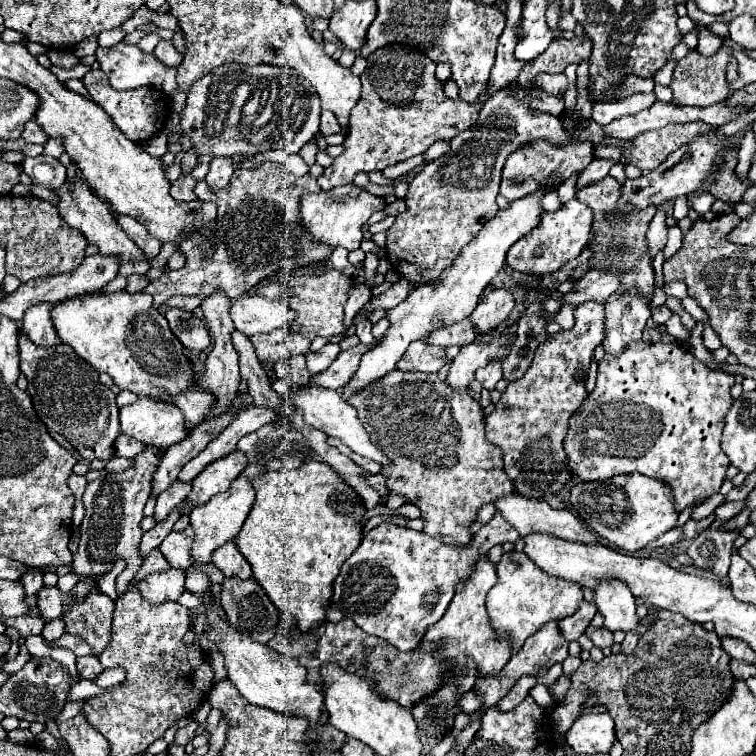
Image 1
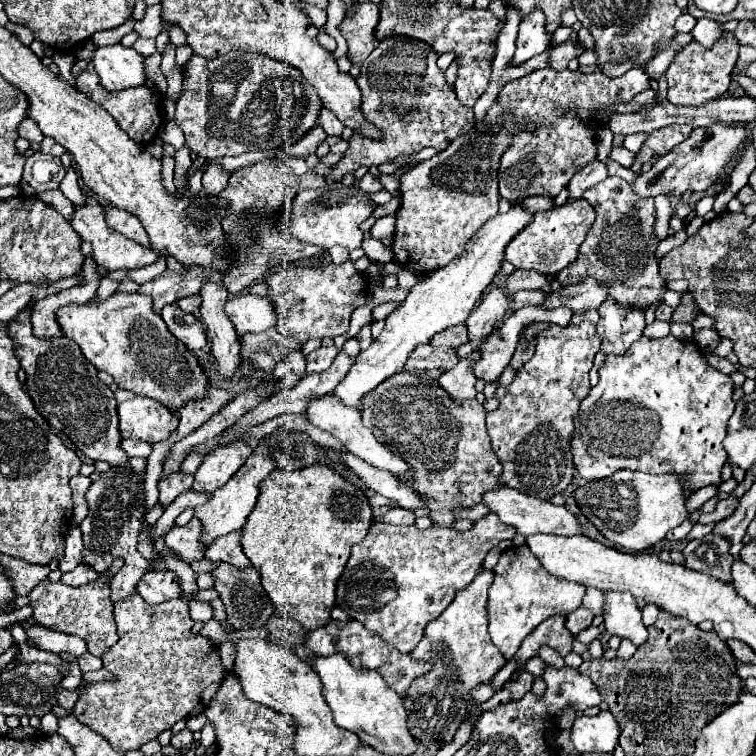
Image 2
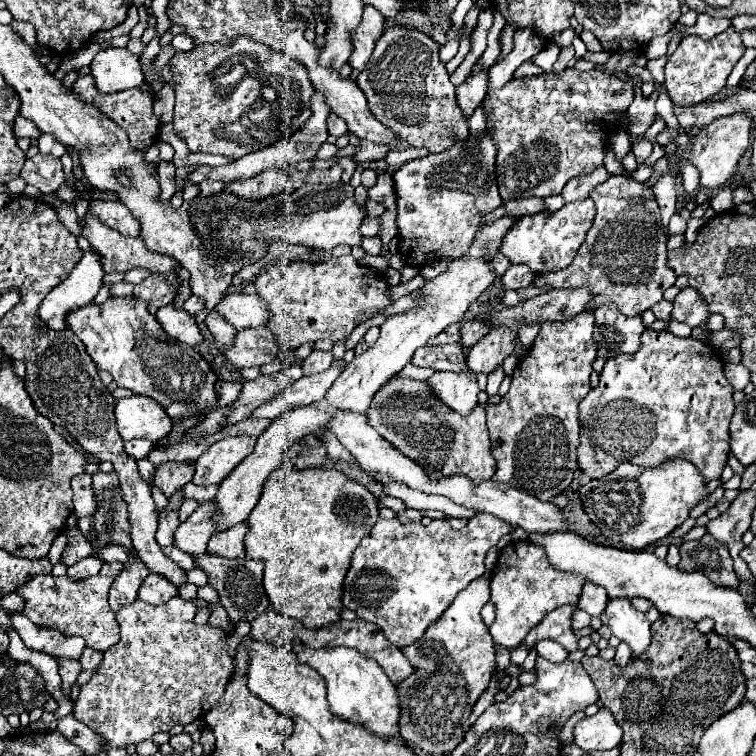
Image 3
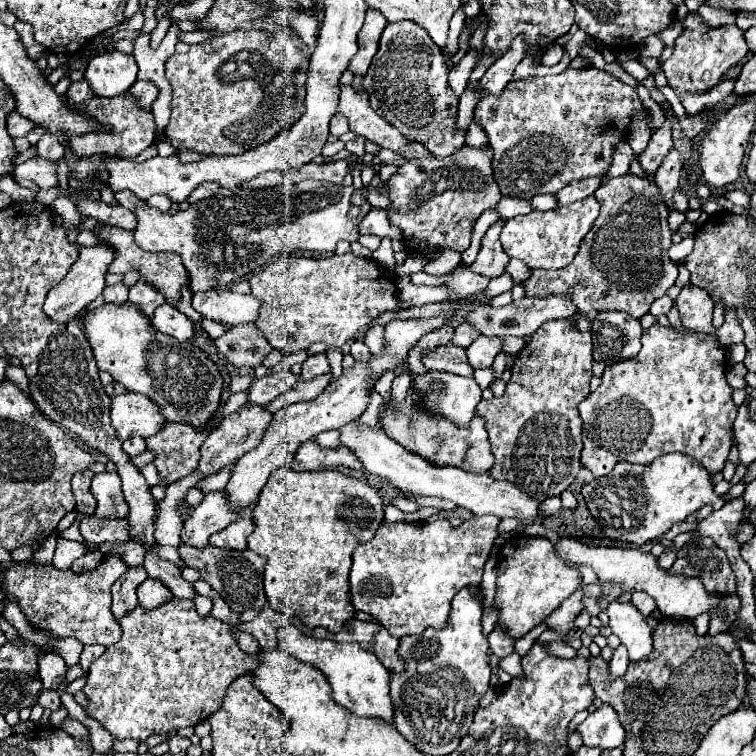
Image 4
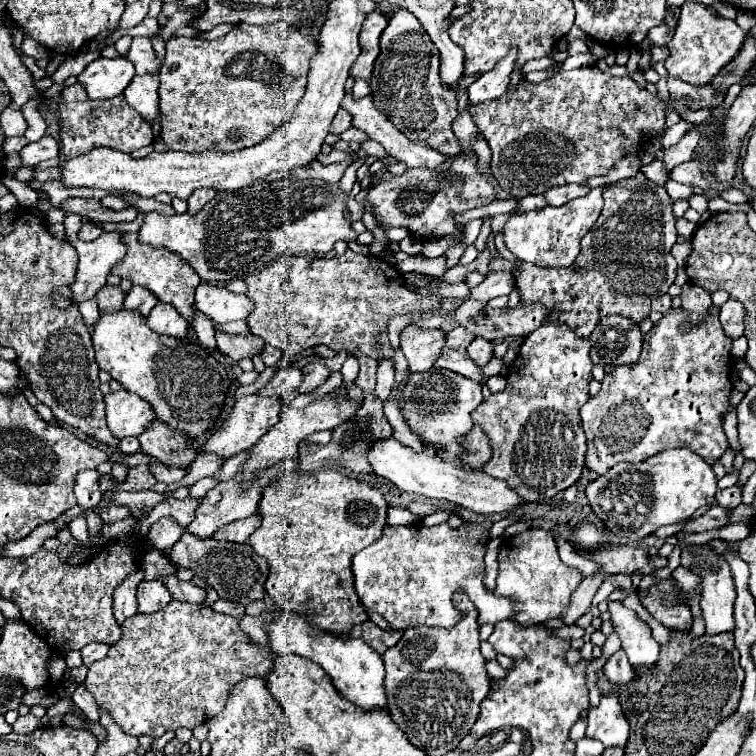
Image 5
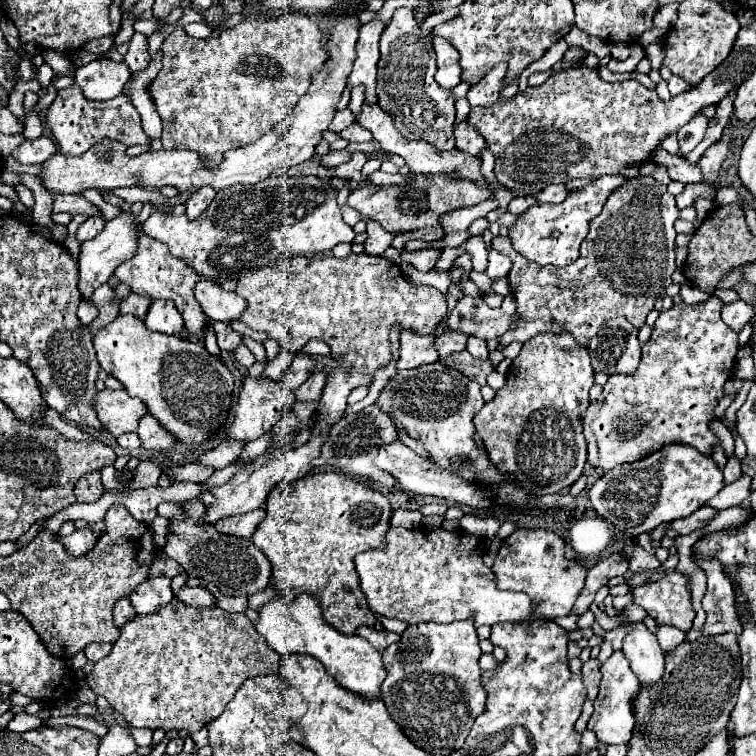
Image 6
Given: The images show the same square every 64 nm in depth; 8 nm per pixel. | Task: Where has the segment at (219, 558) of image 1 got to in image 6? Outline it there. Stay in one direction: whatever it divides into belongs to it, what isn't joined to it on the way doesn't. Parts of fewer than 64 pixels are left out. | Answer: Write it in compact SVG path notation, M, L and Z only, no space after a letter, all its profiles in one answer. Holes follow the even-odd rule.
M258 508L258 510L252 510L252 512L246 512L246 514L236 514L236 516L228 516L228 518L222 518L216 522L216 528L224 534L234 534L234 536L244 536L244 538L250 538L256 530L256 526L260 524L260 520L264 520L266 516L266 510L264 508Z

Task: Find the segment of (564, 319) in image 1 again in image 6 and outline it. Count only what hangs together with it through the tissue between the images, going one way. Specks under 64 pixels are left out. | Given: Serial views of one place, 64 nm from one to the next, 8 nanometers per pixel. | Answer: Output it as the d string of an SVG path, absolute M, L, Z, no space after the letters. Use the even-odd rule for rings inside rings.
M468 338L468 344L466 344L466 350L474 356L474 358L480 358L480 360L484 360L484 358L488 358L488 348L486 348L486 342L484 340L480 340L480 338Z

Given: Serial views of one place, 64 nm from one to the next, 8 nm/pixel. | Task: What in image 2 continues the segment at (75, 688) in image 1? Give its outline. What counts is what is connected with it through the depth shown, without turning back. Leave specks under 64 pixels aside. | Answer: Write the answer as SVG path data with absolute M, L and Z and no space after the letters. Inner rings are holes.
M82 684L76 690L77 692L68 692L68 690L64 690L62 686L56 686L56 698L58 698L58 706L62 706L64 710L72 710L74 708L74 704L76 704L76 700L78 700L80 695Z

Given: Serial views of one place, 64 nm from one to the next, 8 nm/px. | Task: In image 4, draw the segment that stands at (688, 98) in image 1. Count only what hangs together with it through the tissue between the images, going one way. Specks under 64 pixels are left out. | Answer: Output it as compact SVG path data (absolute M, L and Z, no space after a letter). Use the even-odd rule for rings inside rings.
M688 12L684 16L684 30L676 38L672 56L662 64L662 70L668 78L668 84L672 88L686 88L686 90L696 90L704 92L712 86L716 86L722 80L722 74L736 62L740 62L748 54L748 46L744 40L744 32L736 26L720 26L712 28L708 26L698 12Z

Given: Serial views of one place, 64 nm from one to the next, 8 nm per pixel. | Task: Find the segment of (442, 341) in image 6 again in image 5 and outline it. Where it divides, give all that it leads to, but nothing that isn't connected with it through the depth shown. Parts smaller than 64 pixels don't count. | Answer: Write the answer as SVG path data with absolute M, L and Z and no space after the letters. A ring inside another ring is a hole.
M456 326L454 330L446 332L446 342L444 342L444 346L448 346L448 348L466 348L472 340L474 340L474 336L472 336L466 328Z

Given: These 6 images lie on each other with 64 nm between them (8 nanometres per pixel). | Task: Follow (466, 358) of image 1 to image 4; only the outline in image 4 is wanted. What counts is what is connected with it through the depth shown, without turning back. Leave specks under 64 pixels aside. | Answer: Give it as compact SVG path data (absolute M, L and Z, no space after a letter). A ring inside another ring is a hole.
M430 370L426 374L420 374L420 376L414 378L412 388L416 388L416 392L420 394L420 406L424 406L434 416L442 416L444 420L448 420L448 422L452 422L454 426L460 426L460 428L468 426L468 422L474 416L478 402L482 400L482 390L474 382L474 378L456 376L456 374L450 374L450 372Z

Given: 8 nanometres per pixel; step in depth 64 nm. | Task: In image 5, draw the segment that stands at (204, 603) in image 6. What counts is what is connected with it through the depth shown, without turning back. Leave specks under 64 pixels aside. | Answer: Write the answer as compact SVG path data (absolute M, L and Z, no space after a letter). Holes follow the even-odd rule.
M166 576L162 580L164 580L166 588L170 590L172 598L176 598L180 602L188 602L188 604L198 604L198 606L204 604L204 600L206 600L206 590L204 588L198 588L190 582L178 582L176 576Z

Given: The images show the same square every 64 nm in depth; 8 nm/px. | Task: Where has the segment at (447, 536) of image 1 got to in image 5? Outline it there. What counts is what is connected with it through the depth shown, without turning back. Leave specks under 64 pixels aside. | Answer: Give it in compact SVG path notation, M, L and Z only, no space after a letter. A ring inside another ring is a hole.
M474 426L472 432L468 432L468 436L464 436L464 440L460 440L462 444L466 444L466 462L472 466L472 468L482 468L492 452L490 452L490 444L488 444L488 438L484 434L484 430L480 426Z

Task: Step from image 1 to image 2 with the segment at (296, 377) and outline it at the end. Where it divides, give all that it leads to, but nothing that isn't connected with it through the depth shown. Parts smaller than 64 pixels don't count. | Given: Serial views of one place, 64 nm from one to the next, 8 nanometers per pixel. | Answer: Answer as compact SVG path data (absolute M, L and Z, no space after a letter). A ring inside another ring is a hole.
M293 351L283 357L283 360L288 363L292 371L300 376L300 378L306 375L306 360L301 351Z

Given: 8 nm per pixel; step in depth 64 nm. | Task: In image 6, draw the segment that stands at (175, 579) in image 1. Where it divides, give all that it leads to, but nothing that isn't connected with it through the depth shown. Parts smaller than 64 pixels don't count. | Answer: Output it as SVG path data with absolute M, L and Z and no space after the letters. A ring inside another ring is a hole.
M168 576L148 578L146 582L142 582L130 594L130 602L132 602L134 610L138 614L154 614L160 608L164 608L174 598L170 584L172 584L172 580Z

